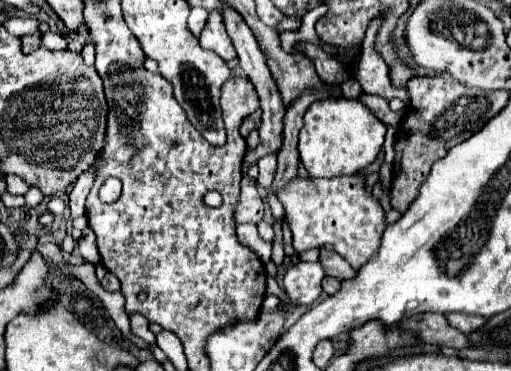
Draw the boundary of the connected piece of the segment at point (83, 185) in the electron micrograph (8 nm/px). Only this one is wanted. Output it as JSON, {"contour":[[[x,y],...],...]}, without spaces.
{"contour":[[[91,165],[85,173],[81,173],[77,183],[73,185],[73,191],[69,195],[69,207],[71,207],[73,217],[79,217],[79,215],[85,213],[85,199],[87,199],[91,187],[93,187],[95,171],[97,171],[97,165]]]}

